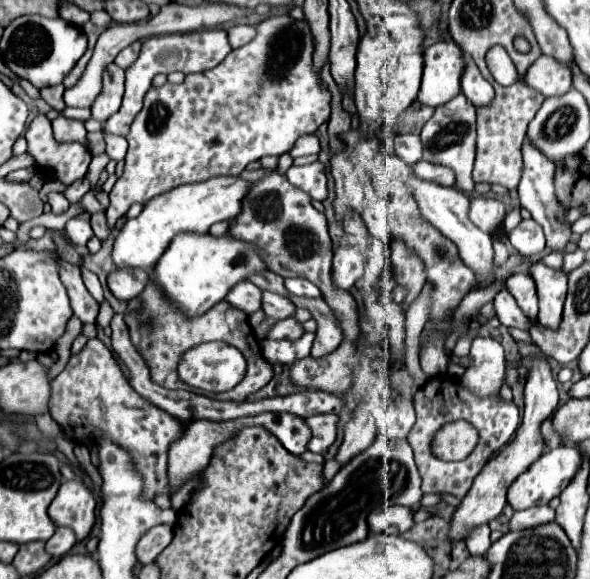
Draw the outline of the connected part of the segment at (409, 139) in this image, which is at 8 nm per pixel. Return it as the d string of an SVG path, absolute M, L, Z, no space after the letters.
M416 134L396 136L396 154L406 164L410 164L410 166L416 164L422 158L422 142L420 142L420 136L416 136Z

